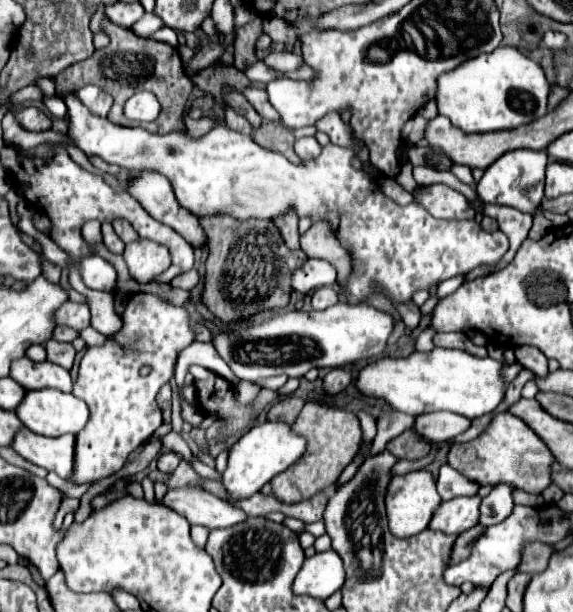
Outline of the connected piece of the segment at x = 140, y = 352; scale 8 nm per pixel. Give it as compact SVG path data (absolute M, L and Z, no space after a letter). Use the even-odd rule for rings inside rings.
M138 291L128 295L126 307L120 317L122 317L122 329L118 333L108 335L102 345L86 349L80 361L78 379L74 383L72 393L80 397L90 409L90 421L86 429L82 429L82 433L76 435L76 463L72 477L72 481L76 483L98 481L122 469L124 463L128 461L128 455L154 435L154 431L162 425L162 411L156 403L156 395L162 389L162 385L170 383L178 353L196 341L196 327L190 321L190 313L186 311L186 307L176 307L156 293ZM142 367L150 367L150 373L146 377L138 375Z

